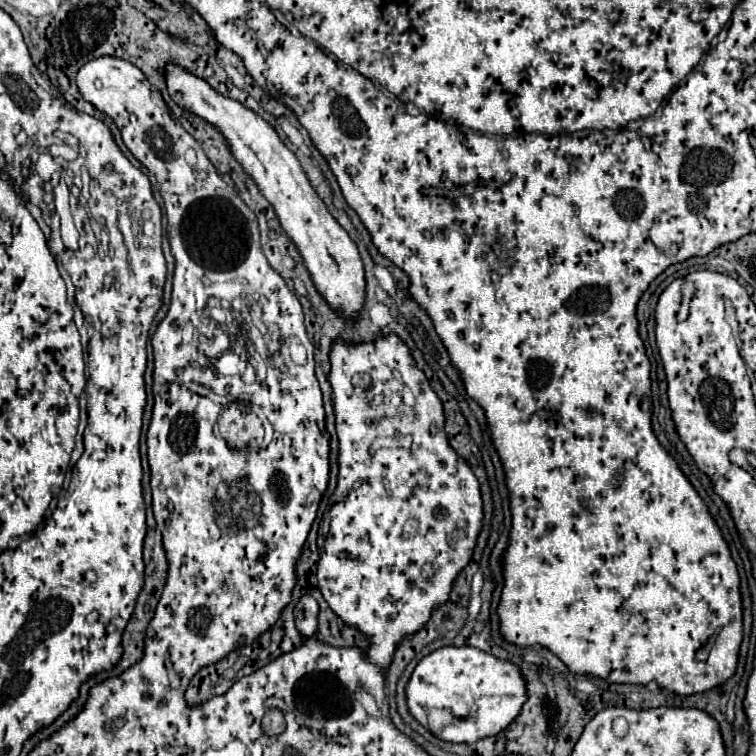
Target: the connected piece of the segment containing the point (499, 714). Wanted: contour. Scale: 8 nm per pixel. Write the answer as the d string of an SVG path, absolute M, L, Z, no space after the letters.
M442 646L430 652L416 664L406 684L408 712L424 728L428 724L428 710L446 708L454 714L456 720L438 734L438 738L454 744L474 744L482 738L496 736L520 714L524 702L526 682L520 676L520 668L470 646Z

